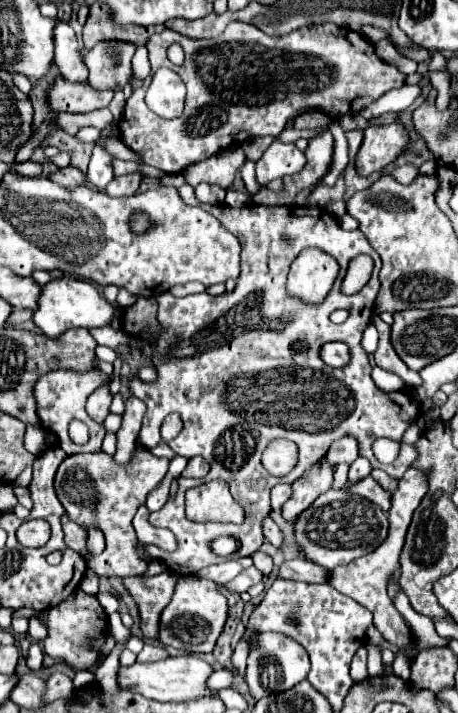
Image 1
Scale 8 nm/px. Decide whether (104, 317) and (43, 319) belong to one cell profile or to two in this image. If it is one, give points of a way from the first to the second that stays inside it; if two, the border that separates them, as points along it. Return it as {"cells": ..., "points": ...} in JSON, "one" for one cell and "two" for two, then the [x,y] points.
{"cells":"one","points":[[89,309]]}

